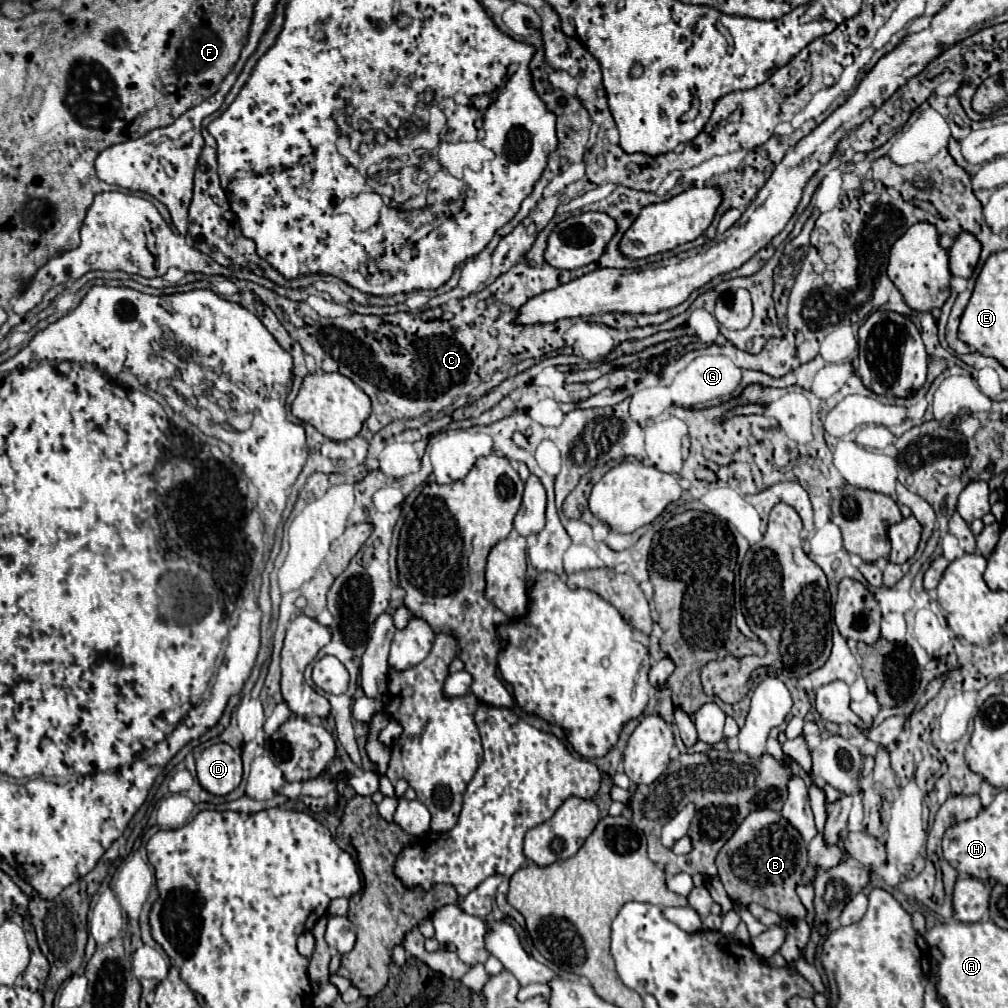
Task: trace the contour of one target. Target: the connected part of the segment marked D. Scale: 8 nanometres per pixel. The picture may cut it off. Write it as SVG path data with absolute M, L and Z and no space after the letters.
M226 743L212 745L196 759L198 783L212 795L228 795L240 785L242 759Z

